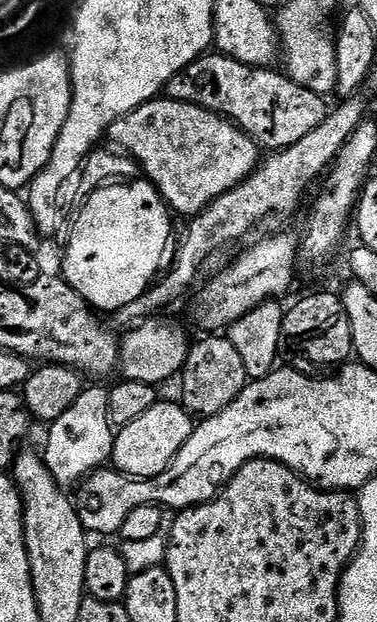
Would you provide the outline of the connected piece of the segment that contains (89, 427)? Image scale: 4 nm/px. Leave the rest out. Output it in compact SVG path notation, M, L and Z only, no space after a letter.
M90 385L82 390L79 400L75 400L75 404L71 404L71 408L67 408L67 412L63 412L63 416L48 427L49 443L43 449L43 454L49 460L65 458L66 483L80 483L93 471L102 469L113 457L115 428L109 422L108 399L109 392L104 385Z

